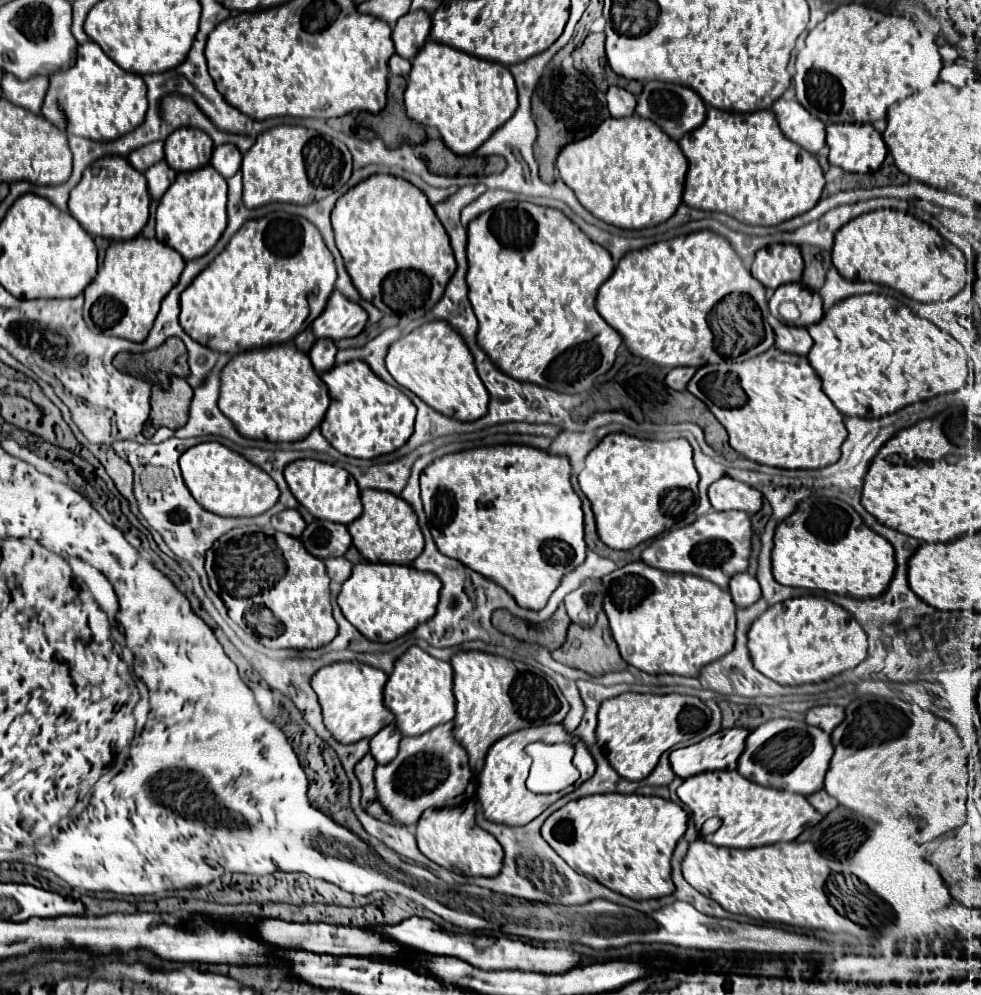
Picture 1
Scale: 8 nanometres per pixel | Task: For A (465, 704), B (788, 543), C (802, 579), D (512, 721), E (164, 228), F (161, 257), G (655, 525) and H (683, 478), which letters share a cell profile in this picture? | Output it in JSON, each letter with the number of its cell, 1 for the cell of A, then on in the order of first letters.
{"A":1,"B":2,"C":2,"D":1,"E":3,"F":4,"G":5,"H":5}

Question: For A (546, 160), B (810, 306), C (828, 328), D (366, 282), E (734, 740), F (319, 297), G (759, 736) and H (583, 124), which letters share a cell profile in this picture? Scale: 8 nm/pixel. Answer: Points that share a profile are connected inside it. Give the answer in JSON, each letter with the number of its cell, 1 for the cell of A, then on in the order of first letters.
{"A":1,"B":2,"C":3,"D":4,"E":5,"F":6,"G":7,"H":1}

